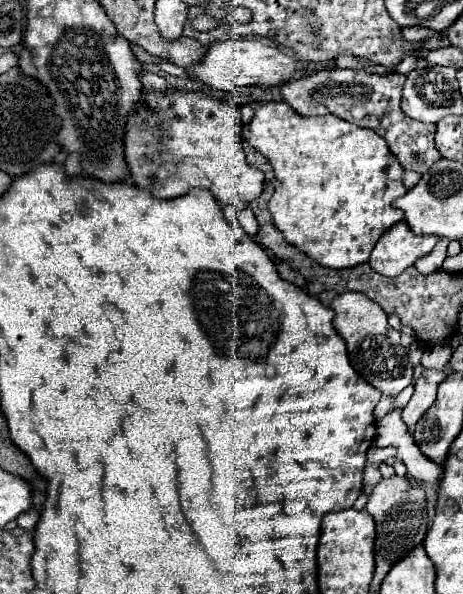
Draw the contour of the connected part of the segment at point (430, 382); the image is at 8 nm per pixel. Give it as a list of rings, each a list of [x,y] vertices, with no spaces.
[[[423,370],[423,374],[415,380],[415,392],[407,406],[401,410],[401,418],[407,426],[415,426],[417,420],[425,414],[425,410],[433,404],[437,386],[447,376],[445,370]]]

